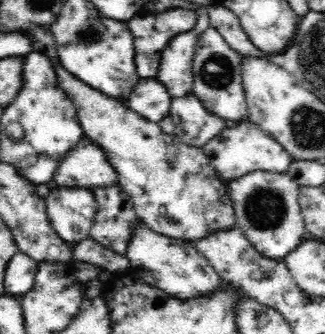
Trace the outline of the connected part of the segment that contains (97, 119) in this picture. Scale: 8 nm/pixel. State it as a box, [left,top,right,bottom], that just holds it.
[23,27,235,242]

